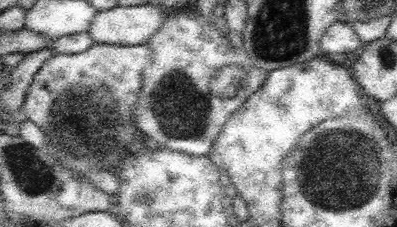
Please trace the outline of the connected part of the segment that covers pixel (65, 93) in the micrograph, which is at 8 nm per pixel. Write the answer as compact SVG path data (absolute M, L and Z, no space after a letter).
M96 43L92 45L92 47L86 49L86 51L81 51L80 53L52 54L52 57L47 59L42 64L42 67L40 67L36 72L30 90L28 91L22 110L28 117L28 120L19 126L20 137L23 138L26 143L36 148L36 151L56 155L56 157L54 157L54 161L56 161L56 163L62 163L62 157L64 157L64 159L116 159L116 163L112 164L122 162L122 157L124 157L124 155L128 155L128 153L126 153L126 143L130 143L130 141L134 139L134 131L136 131L136 127L134 127L134 119L132 119L132 107L134 107L134 103L138 101L140 91L142 91L142 70L150 62L151 49L147 44L142 46L114 46L106 43Z

